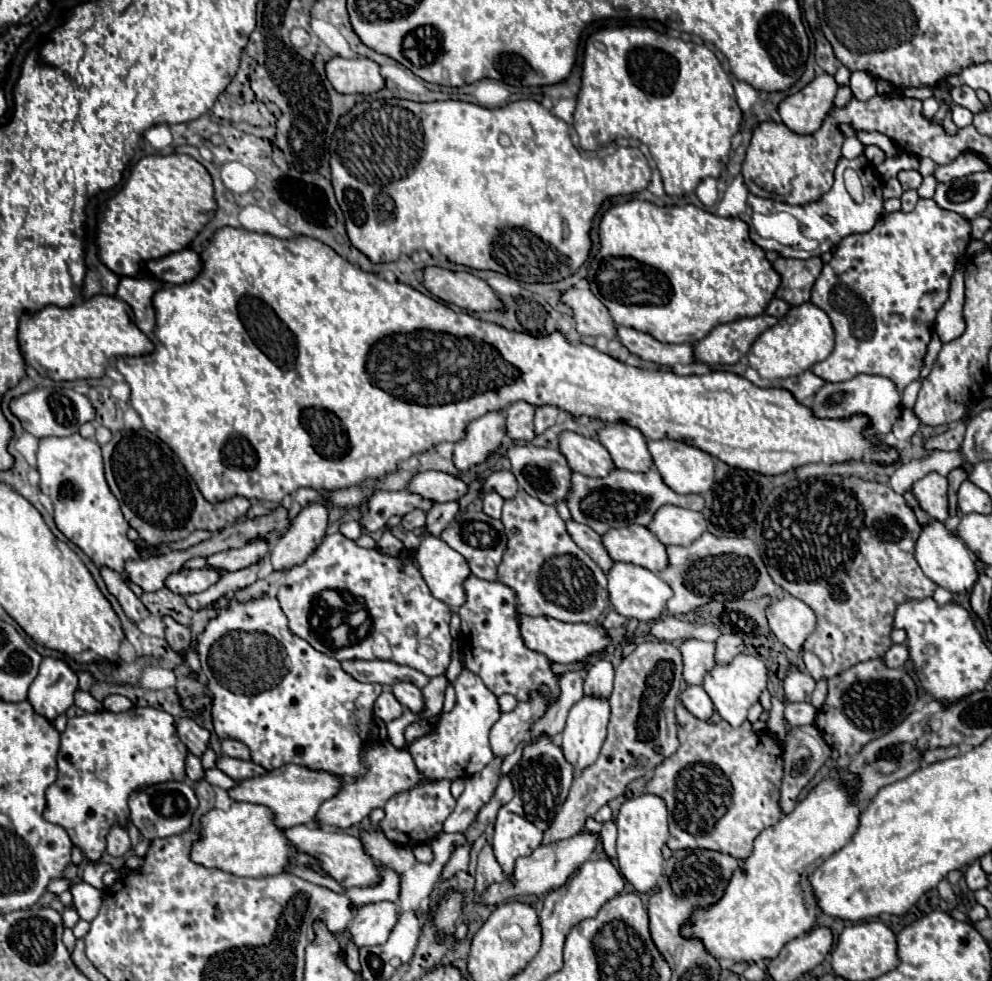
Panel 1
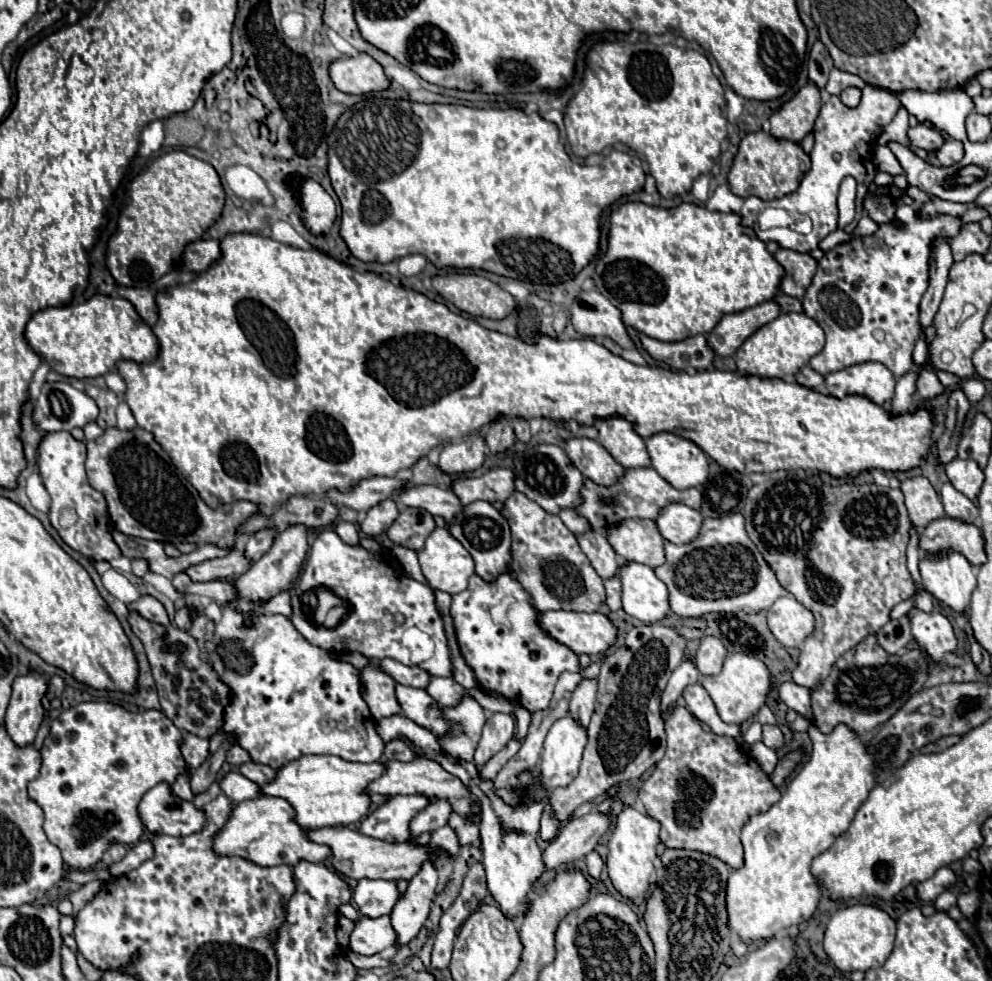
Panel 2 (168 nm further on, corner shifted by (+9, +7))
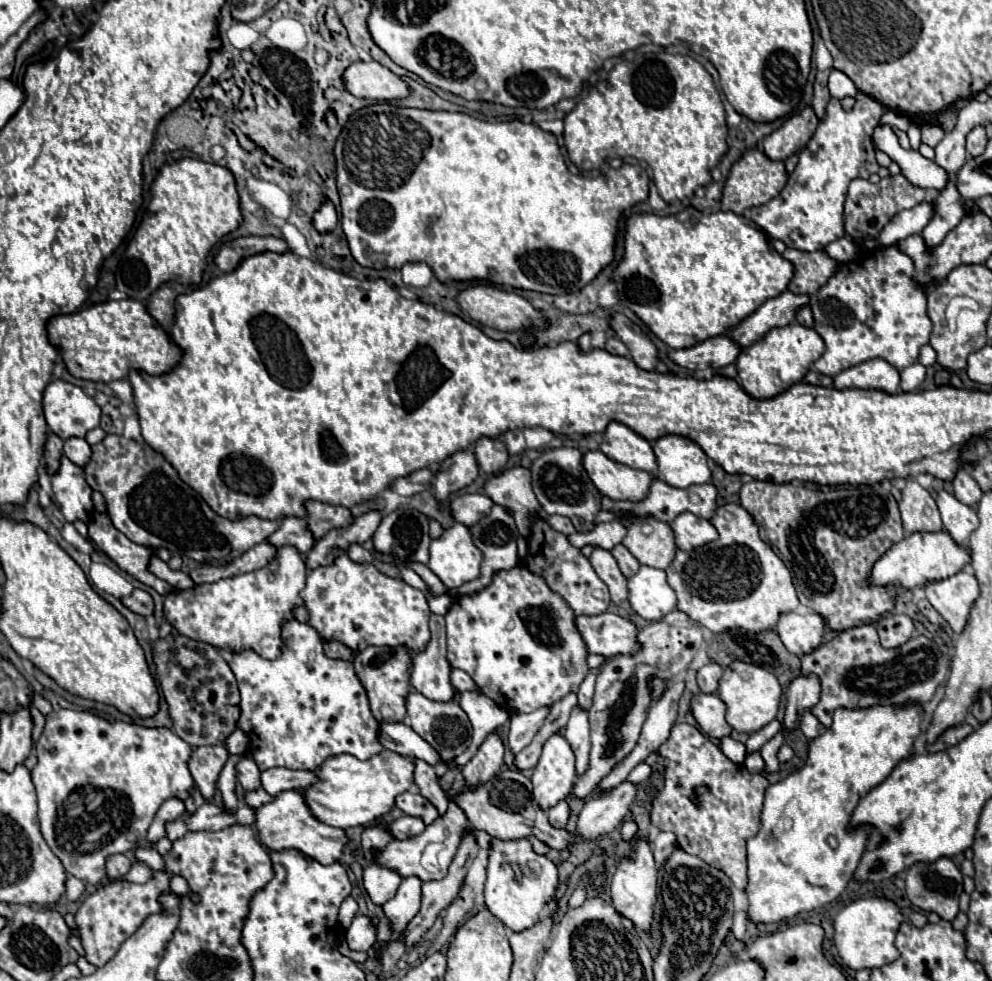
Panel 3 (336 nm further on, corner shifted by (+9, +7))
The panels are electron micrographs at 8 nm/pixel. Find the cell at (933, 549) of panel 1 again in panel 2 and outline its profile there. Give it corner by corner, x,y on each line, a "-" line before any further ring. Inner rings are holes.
952,549
944,553
924,553
920,559
920,575
924,589
958,613
968,607
970,595
976,589
970,561

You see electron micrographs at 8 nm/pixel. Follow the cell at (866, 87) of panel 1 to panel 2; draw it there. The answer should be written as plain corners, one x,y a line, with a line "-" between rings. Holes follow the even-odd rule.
848,87
840,93
840,99
844,105
848,107
856,107
860,103
860,89
858,87

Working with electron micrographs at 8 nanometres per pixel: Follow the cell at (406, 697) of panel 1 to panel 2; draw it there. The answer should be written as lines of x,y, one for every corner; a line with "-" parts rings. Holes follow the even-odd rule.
396,685
396,699
406,717
410,717
418,725
430,729
434,735
440,737
450,729
450,725
442,717
438,703
424,689

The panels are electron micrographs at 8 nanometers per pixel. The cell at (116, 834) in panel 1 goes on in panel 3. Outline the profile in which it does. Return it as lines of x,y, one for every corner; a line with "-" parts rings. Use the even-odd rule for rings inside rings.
112,855
108,861
106,861
106,873
108,873
108,879
122,879
128,869
130,869
130,859
126,855

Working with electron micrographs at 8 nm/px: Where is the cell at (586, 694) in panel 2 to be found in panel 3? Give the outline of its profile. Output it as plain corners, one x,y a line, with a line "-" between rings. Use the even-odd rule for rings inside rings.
574,707
570,721
566,725
566,741
570,743
576,757
578,775
588,769
588,753
590,753
590,731
588,731
588,713
580,707

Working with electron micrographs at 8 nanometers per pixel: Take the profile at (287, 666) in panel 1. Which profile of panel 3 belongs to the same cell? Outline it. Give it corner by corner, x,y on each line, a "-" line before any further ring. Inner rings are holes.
296,619
286,621
282,627
284,649
282,655
274,661
262,659
254,651
234,653
230,661
230,669
238,681
240,689
240,721
238,727
250,737
250,757
258,763
262,771
272,767
288,767
288,769
318,769
328,757
334,755
354,755
358,759
370,759
372,755
382,751
378,741
378,721
374,719
366,689
360,685
360,679
354,673
350,661
330,659
324,655
322,639
306,623

